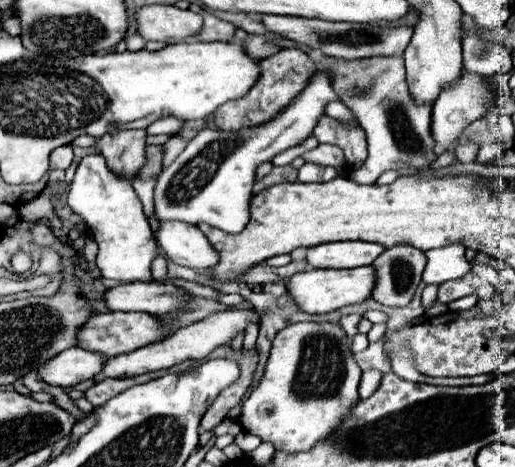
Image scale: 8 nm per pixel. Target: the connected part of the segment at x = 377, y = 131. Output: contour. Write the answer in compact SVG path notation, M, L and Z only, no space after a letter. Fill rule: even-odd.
M400 56L390 58L366 58L366 60L332 60L324 72L330 74L334 90L340 100L354 112L356 122L366 132L368 138L368 158L366 162L350 172L350 180L356 184L374 184L378 176L390 168L426 168L436 158L432 154L432 136L430 136L430 112L432 104L418 104L410 98L406 84L404 60ZM346 92L356 92L354 96Z

